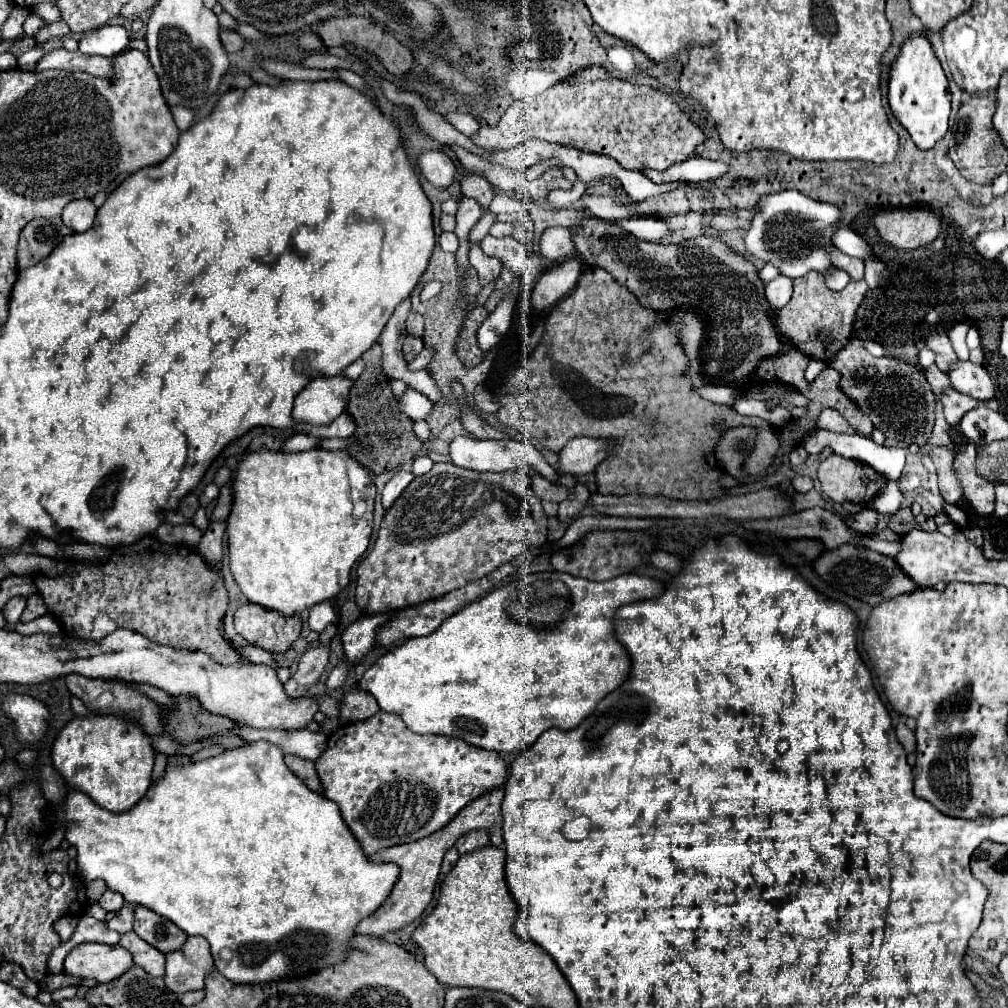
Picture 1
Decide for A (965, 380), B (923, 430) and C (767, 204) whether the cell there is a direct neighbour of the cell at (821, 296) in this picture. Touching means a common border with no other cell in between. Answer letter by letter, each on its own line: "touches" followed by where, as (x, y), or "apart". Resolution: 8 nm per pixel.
A: apart
B: touches (839, 350)
C: touches (808, 272)

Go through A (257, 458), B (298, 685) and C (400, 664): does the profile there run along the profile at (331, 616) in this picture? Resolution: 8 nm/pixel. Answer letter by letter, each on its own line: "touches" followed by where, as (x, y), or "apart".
A: touches (319, 603)
B: touches (328, 626)
C: apart

